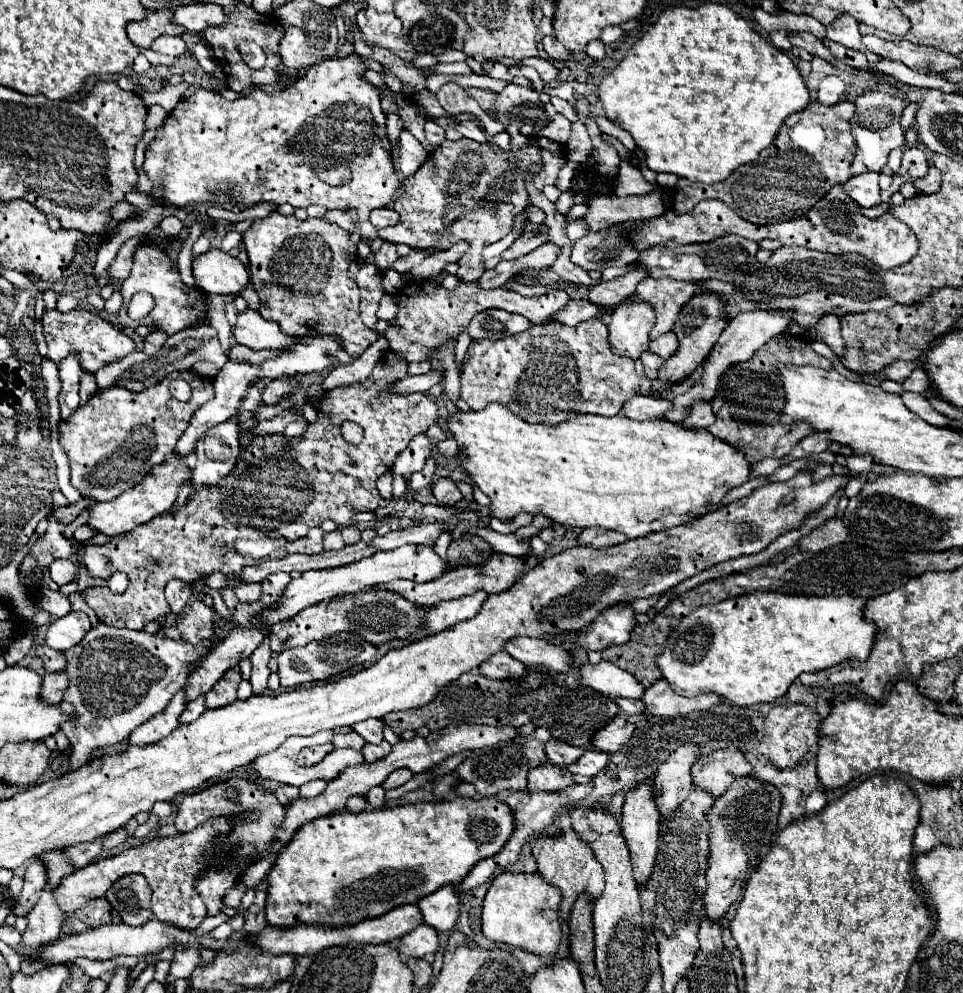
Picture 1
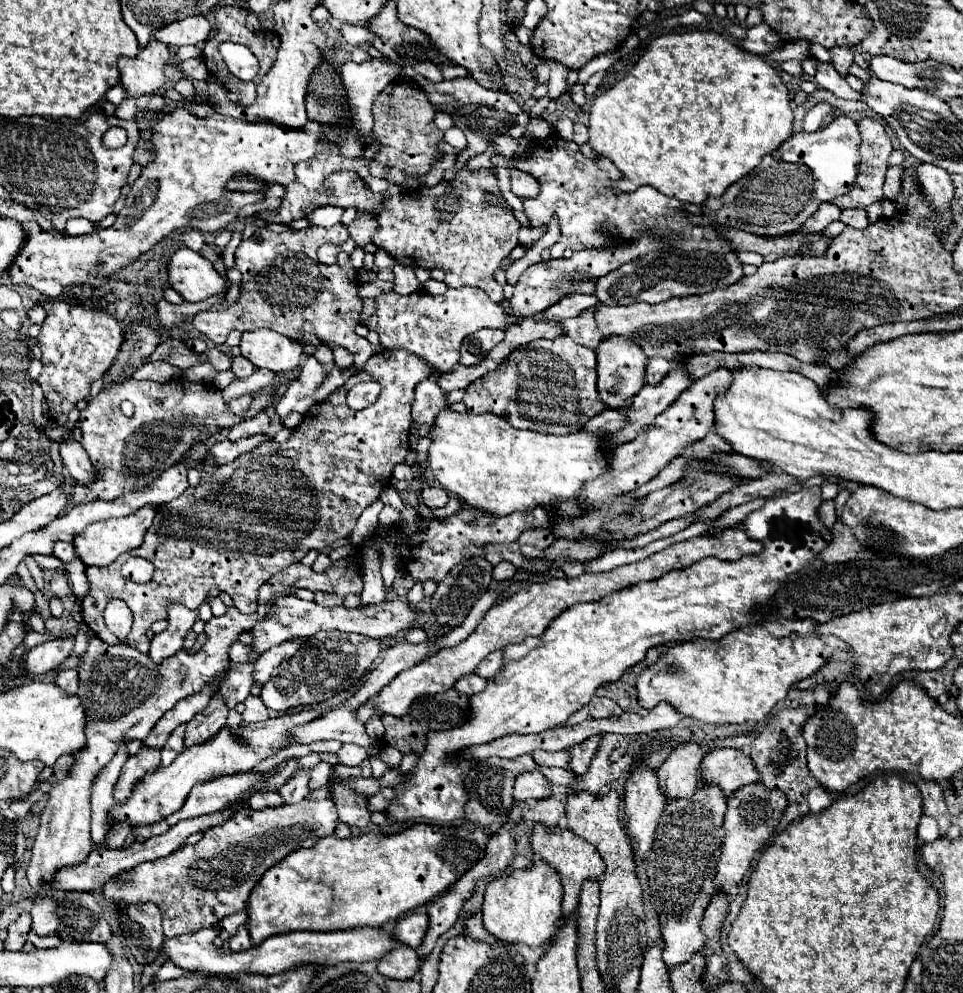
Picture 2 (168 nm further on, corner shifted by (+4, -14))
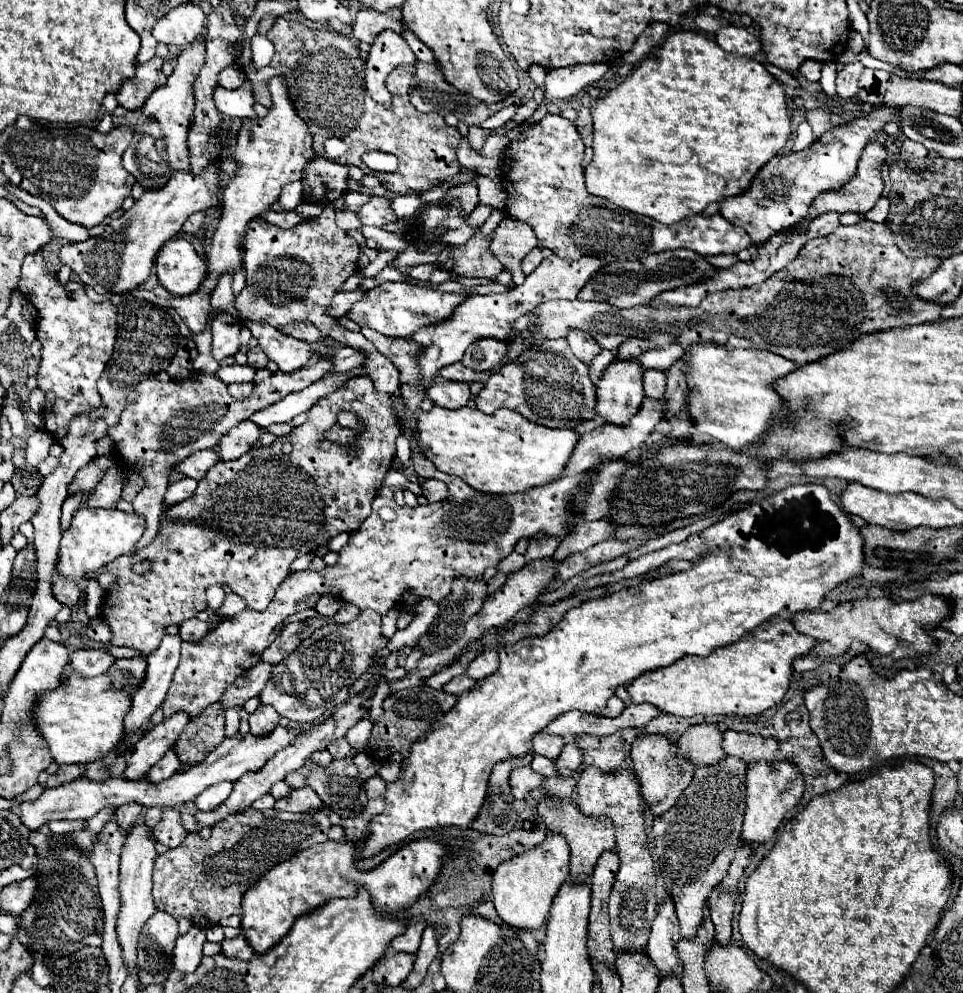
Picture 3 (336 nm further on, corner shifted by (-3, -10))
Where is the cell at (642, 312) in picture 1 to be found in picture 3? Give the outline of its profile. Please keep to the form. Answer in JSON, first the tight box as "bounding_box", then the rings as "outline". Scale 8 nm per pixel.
{"bounding_box":[596,359,644,425],"outline":[[[612,359],[612,363],[606,367],[602,377],[598,379],[596,413],[606,423],[626,425],[630,421],[630,417],[640,409],[640,405],[644,401],[644,385],[642,385],[644,381],[642,381],[642,377],[644,377],[644,369],[642,369],[638,359],[630,359],[630,363],[622,363],[622,359]]]}

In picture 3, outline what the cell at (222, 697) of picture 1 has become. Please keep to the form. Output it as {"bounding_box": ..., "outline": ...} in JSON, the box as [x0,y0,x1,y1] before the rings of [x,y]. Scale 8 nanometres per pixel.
{"bounding_box":[176,703,224,763],"outline":[[[218,703],[206,707],[198,719],[190,719],[176,741],[176,751],[182,763],[200,763],[224,739],[224,711]]]}

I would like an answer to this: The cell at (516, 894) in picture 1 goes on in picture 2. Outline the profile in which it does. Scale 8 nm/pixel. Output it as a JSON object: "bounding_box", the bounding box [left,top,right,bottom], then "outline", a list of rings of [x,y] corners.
{"bounding_box":[483,861,561,947],"outline":[[[545,861],[527,865],[527,869],[517,869],[487,883],[483,901],[483,923],[487,931],[501,941],[545,947],[557,931],[557,921],[561,917],[561,895],[561,879],[555,867]]]}

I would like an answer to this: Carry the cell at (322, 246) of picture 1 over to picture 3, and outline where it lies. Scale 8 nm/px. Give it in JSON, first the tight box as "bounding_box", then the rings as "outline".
{"bounding_box":[210,205,404,411],"outline":[[[326,205],[324,211],[304,221],[292,229],[282,229],[276,225],[270,225],[262,221],[262,217],[256,217],[250,221],[246,237],[244,237],[244,273],[246,273],[246,287],[240,295],[234,297],[234,309],[238,315],[230,313],[216,313],[210,321],[212,327],[212,357],[224,359],[234,353],[238,353],[238,331],[240,321],[266,321],[270,325],[284,327],[294,321],[312,321],[324,335],[332,337],[334,341],[342,345],[350,345],[366,355],[366,371],[370,369],[370,377],[374,379],[374,385],[378,391],[396,393],[396,411],[404,409],[402,397],[400,397],[400,381],[398,381],[398,369],[392,365],[390,359],[386,359],[382,353],[376,351],[376,347],[356,331],[348,331],[340,325],[340,319],[328,315],[328,307],[332,297],[342,289],[344,281],[356,273],[358,265],[358,243],[342,231],[334,221],[336,209],[332,205]]]}

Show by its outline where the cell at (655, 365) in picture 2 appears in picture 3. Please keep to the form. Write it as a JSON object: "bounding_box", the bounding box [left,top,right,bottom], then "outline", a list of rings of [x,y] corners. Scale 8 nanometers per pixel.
{"bounding_box":[644,369,666,399],"outline":[[[646,369],[644,371],[644,393],[650,399],[662,397],[666,391],[666,373],[660,369]]]}

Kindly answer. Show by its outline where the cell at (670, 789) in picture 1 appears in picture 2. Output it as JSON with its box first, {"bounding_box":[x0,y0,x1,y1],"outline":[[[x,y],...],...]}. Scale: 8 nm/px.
{"bounding_box":[657,743,703,797],"outline":[[[681,743],[657,769],[659,785],[665,797],[691,797],[701,783],[703,751],[697,743]]]}

